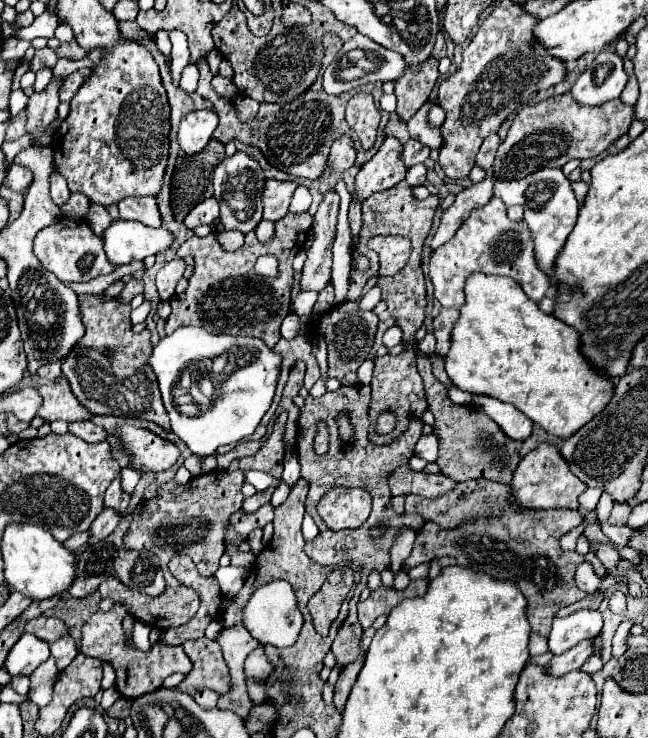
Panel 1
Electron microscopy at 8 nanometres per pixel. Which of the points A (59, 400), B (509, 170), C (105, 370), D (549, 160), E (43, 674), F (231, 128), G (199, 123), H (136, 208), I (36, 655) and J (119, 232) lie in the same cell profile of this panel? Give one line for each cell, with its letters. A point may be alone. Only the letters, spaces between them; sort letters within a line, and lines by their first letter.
A
B D
C
E
F
G
H
I
J

